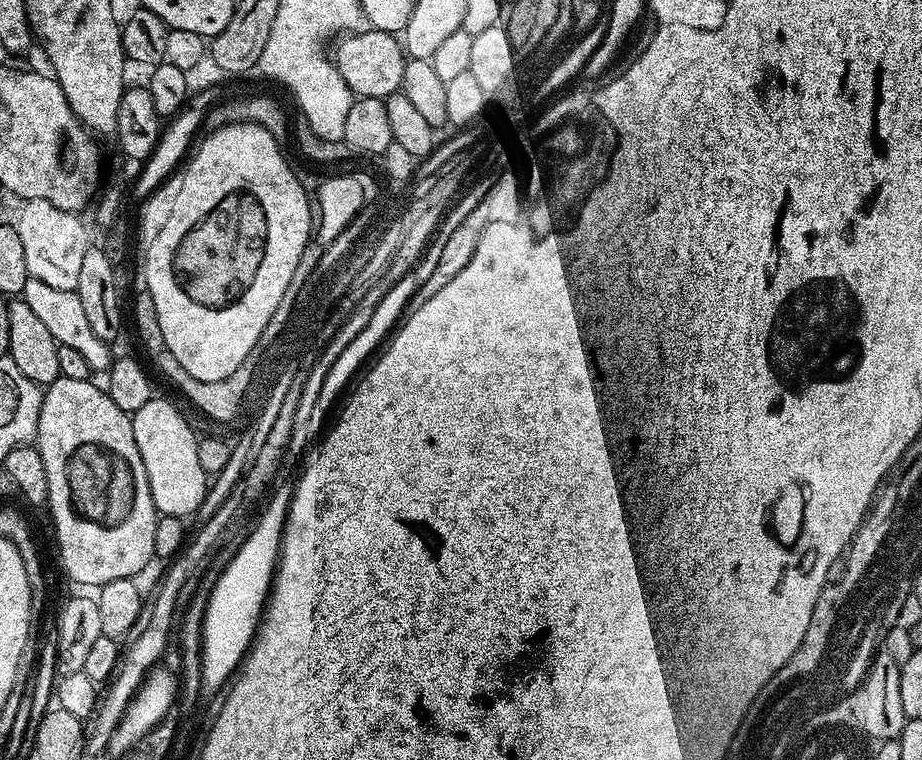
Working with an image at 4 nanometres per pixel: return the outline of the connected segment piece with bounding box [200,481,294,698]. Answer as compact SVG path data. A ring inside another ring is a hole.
M283 481L273 489L267 501L269 504L264 508L266 512L259 515L255 530L231 560L227 570L220 575L211 592L203 624L203 678L200 687L203 697L208 698L227 685L255 639L274 582L279 551L282 547L283 528L291 507L293 491L293 485Z

